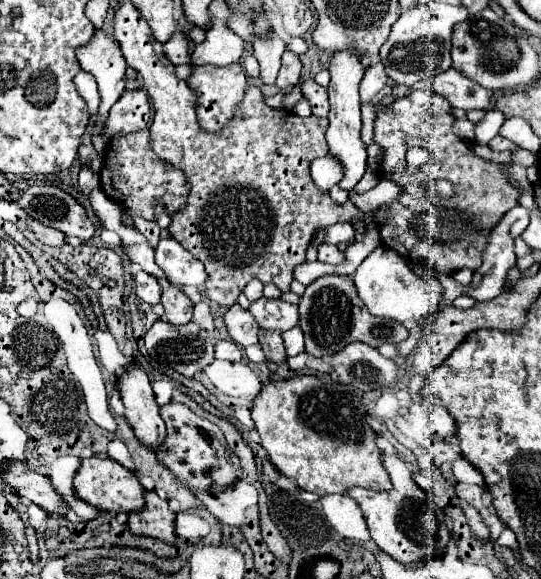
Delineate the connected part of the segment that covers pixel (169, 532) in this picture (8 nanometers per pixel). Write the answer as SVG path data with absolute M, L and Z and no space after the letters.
M145 492L145 510L139 514L129 514L129 530L135 536L157 538L169 546L175 544L175 514L169 508L169 502L159 498L157 492Z

